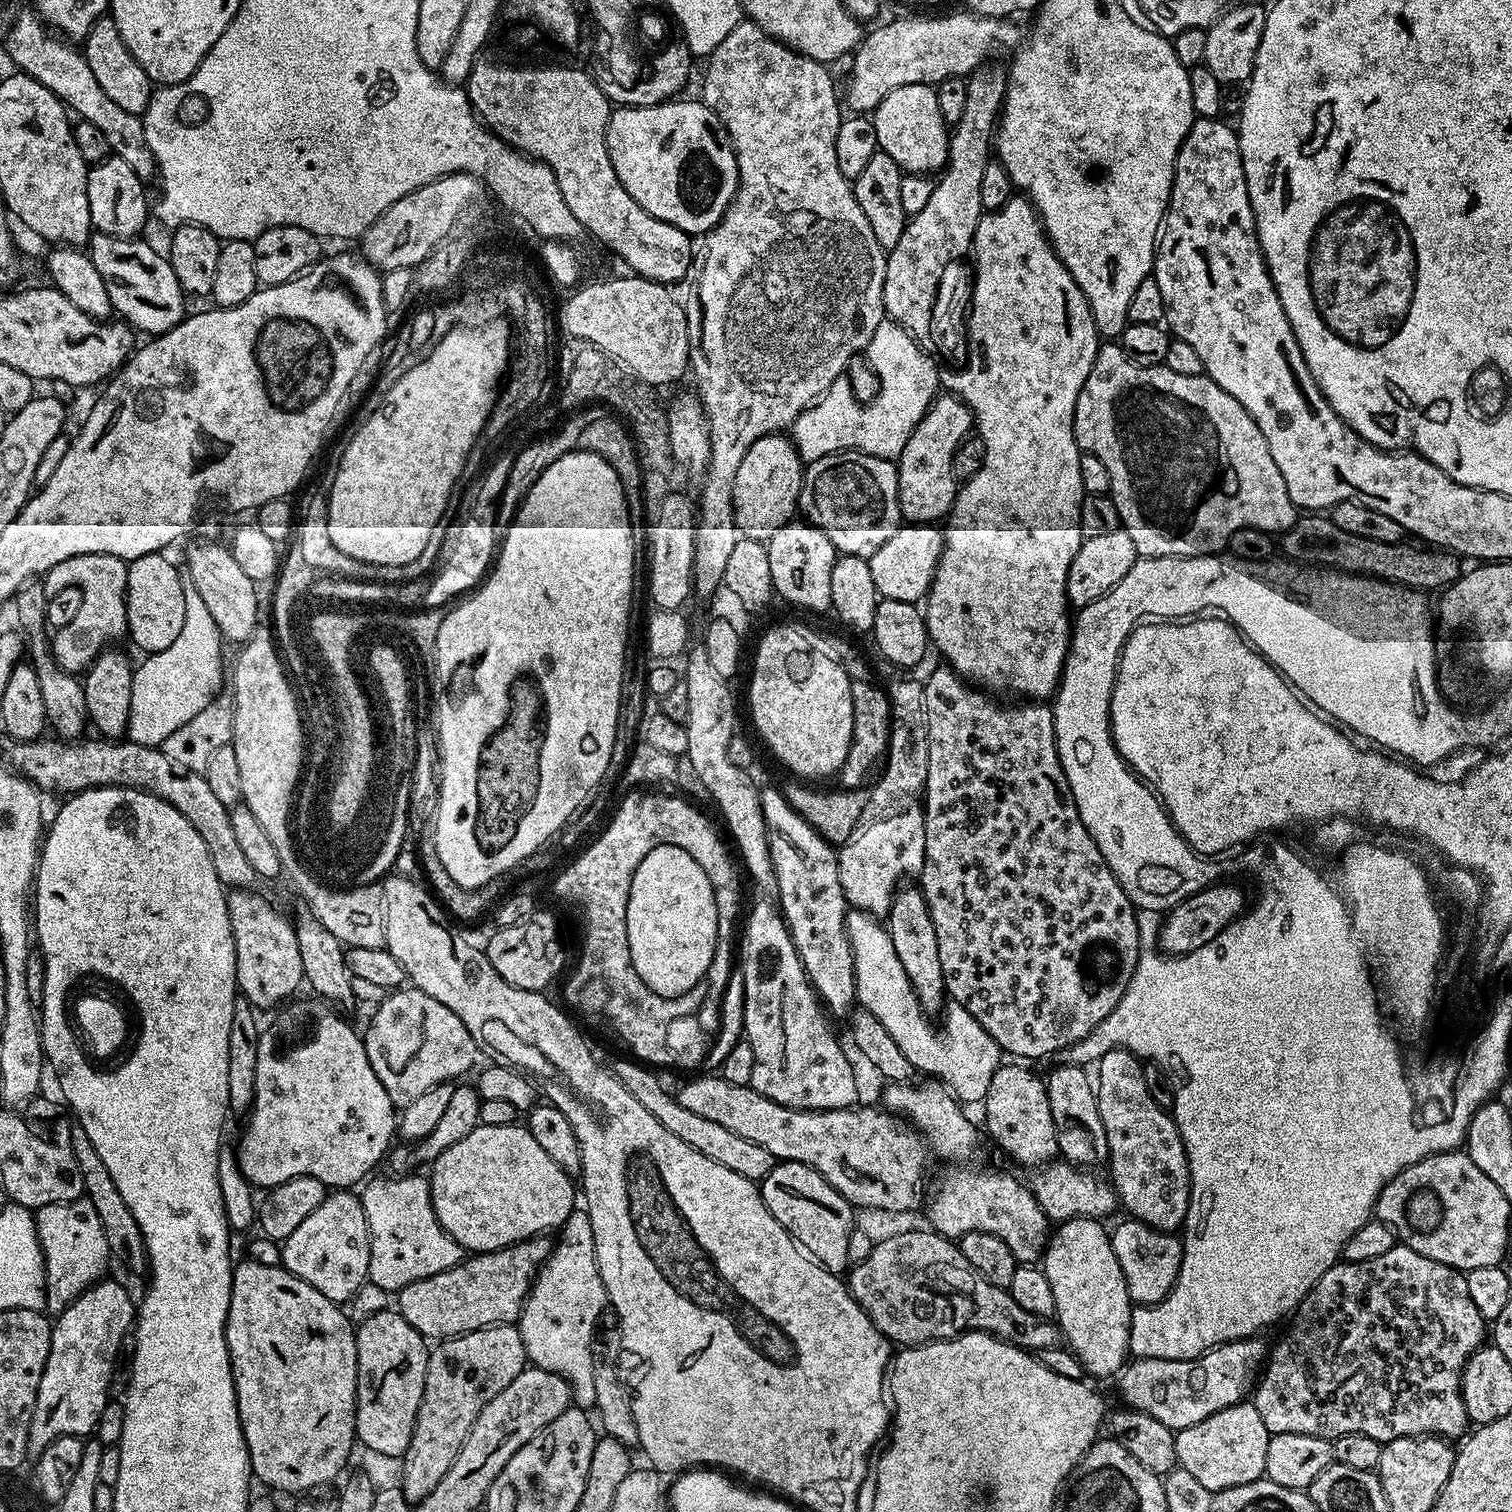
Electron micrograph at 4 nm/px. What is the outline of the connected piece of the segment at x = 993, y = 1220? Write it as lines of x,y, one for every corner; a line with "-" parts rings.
932,1078
921,1080
921,1084
888,1084
883,1107
907,1120
923,1136
931,1155
941,1156
948,1163
941,1170
936,1185
930,1188
926,1209
932,1223
929,1224
931,1231
949,1238
959,1238
971,1232
994,1234
1010,1246
1010,1254
1014,1254
1017,1265
1036,1264
1048,1247
1050,1221
1033,1198
1031,1187
1008,1172
983,1168
976,1161
980,1156
981,1129
972,1125
960,1100
944,1084

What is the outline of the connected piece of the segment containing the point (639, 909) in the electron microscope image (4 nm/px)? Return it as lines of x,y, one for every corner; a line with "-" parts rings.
663,844
642,858
630,882
626,934
634,970
654,994
685,996
707,977
718,938
718,910
706,870
686,850

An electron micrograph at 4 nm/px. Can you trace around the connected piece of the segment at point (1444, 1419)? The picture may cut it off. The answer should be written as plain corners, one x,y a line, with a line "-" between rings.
1397,1243
1395,1248
1386,1250
1386,1254
1381,1254
1379,1258
1370,1258
1366,1262
1338,1262
1333,1268
1326,1270
1326,1274
1318,1278
1306,1298
1302,1298
1295,1312
1291,1313
1291,1320
1292,1325
1285,1330
1284,1337
1273,1348
1271,1345
1262,1375
1254,1388
1254,1403
1258,1414
1262,1414
1262,1422
1266,1422
1269,1434
1310,1434
1330,1441
1346,1434
1366,1434
1366,1438
1374,1438
1381,1445
1407,1436
1453,1438
1452,1436
1465,1435
1464,1427
1469,1427
1470,1421
1460,1394
1460,1379
1466,1362
1486,1340
1486,1322
1470,1299
1465,1273
1442,1262
1434,1262
1434,1258
1426,1258
1410,1250
1405,1244

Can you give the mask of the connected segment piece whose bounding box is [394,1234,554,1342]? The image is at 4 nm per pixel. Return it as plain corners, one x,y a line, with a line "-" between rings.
541,1234
500,1248
496,1252
477,1252
461,1259
460,1263
454,1265
453,1268
447,1268
433,1276
410,1282
395,1293
395,1311
400,1312
402,1318
406,1318
406,1322
410,1322
410,1326
414,1326
414,1330
418,1330
418,1334
422,1334
429,1342
448,1340
452,1336
461,1336
495,1324
516,1324
520,1319
524,1299
528,1297
528,1291
532,1288
536,1273
540,1271
540,1267
552,1253
554,1244
551,1239
549,1241
548,1239
547,1235

